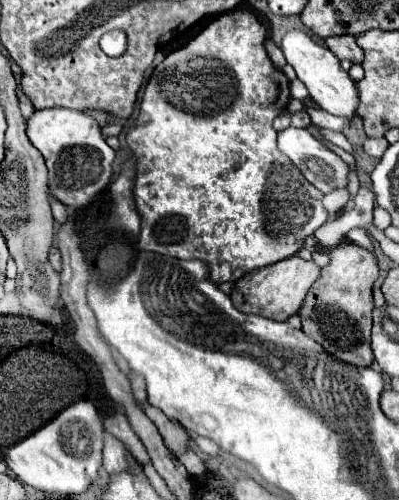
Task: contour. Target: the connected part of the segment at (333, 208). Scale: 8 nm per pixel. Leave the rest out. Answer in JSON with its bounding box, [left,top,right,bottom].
[324,187,350,213]

